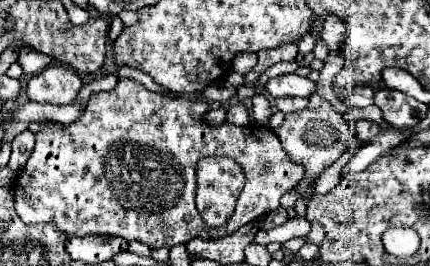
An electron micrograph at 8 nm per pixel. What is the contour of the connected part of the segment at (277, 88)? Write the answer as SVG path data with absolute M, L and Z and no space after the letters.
M281 74L275 76L267 82L267 90L273 98L279 96L299 96L299 98L309 98L311 94L317 92L315 82L297 74Z

